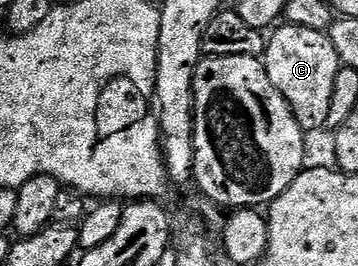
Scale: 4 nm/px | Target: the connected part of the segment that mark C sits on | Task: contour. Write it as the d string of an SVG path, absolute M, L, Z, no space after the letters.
M283 23L269 33L264 53L264 63L272 86L284 94L298 125L304 130L322 128L332 96L332 86L339 70L338 55L326 32L301 28Z

